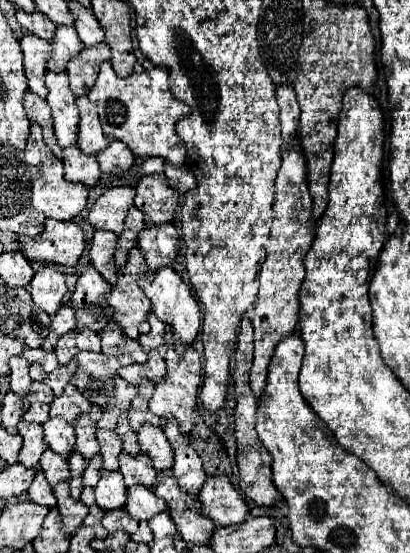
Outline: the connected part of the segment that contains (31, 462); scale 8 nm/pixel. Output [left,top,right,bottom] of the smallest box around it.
[19,423,47,469]

